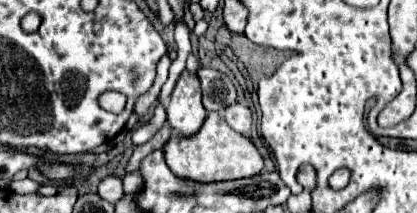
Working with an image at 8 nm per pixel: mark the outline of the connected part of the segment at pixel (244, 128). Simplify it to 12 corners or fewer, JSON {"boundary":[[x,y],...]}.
{"boundary":[[244,104],[224,110],[224,120],[240,134],[250,134],[252,112]]}

